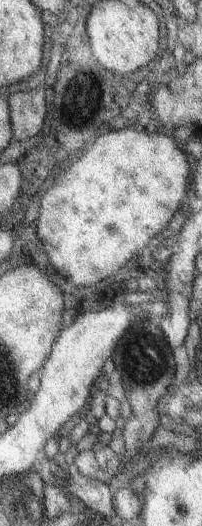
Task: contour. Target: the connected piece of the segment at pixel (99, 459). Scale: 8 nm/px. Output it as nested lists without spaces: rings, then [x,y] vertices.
[[[96,441],[88,450],[77,452],[74,466],[82,476],[105,483],[119,471],[120,457],[116,456],[108,445],[104,446]]]

